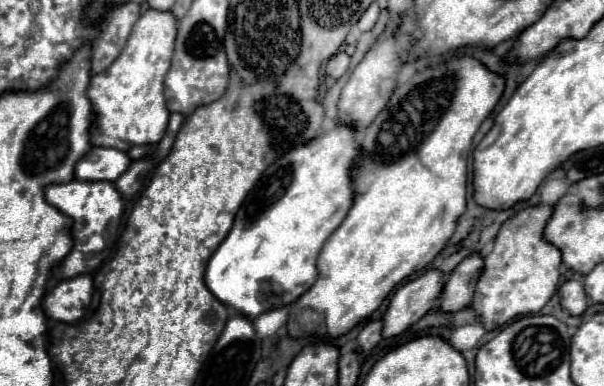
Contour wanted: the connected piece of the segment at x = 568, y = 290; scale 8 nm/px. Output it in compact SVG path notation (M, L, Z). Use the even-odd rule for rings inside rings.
M567 280L565 284L561 284L559 298L561 298L561 306L571 316L581 316L587 308L587 296L585 296L583 284L577 280Z

